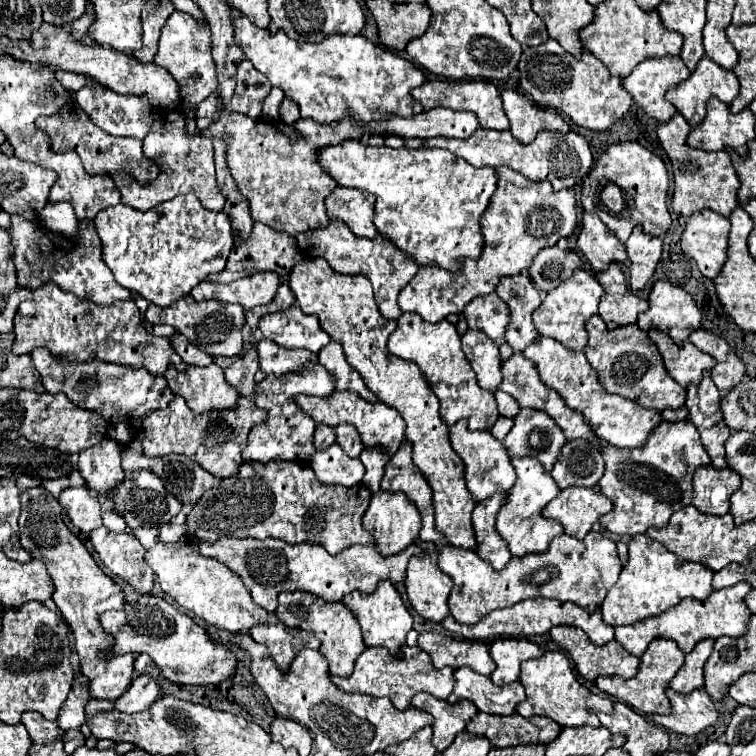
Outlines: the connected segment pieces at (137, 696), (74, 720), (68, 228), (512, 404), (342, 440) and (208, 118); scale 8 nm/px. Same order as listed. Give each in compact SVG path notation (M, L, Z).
M142 674L132 680L130 692L126 692L126 696L118 698L114 702L114 706L116 706L116 710L120 710L124 714L136 714L136 712L146 710L160 696L162 696L162 690L156 684L156 680L148 674Z
M80 676L80 682L84 686L82 694L74 696L74 692L70 692L68 698L66 698L66 704L62 706L62 712L58 712L58 724L64 730L80 728L84 724L84 706L90 700L90 692L88 692L90 680L86 680L86 676Z
M64 202L62 204L48 204L40 212L40 220L48 230L62 232L68 238L76 238L80 234L78 218L74 216L74 210L70 208L70 204L64 204Z
M496 392L496 402L498 402L498 412L502 416L508 416L508 418L514 418L518 412L520 412L520 406L518 402L510 396L510 394L504 394L504 392Z
M340 424L336 426L336 442L342 446L342 450L352 456L352 458L358 458L360 452L364 450L362 448L362 440L358 436L358 430L350 424Z
M212 94L210 98L206 98L196 106L196 128L204 130L206 124L214 120L216 112L218 112L218 100L214 100L214 94Z

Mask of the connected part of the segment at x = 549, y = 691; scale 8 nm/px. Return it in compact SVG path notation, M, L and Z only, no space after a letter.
M546 652L540 658L526 660L522 664L520 682L526 690L526 700L516 706L516 712L524 718L530 716L548 716L556 720L560 726L600 726L598 714L612 712L612 700L608 696L596 696L588 688L584 688L570 668L570 660L562 652Z

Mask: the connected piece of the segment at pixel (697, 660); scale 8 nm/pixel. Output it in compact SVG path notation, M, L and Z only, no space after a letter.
M706 638L706 640L698 642L690 654L686 654L684 666L676 672L676 676L670 682L670 688L674 692L690 694L692 690L704 686L704 664L706 664L708 656L712 654L712 646L714 646L714 640Z

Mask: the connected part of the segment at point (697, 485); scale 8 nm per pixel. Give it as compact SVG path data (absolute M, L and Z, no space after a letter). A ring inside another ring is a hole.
M702 466L694 474L694 498L692 504L704 514L724 516L730 506L730 496L740 488L740 476L730 470L716 470Z

